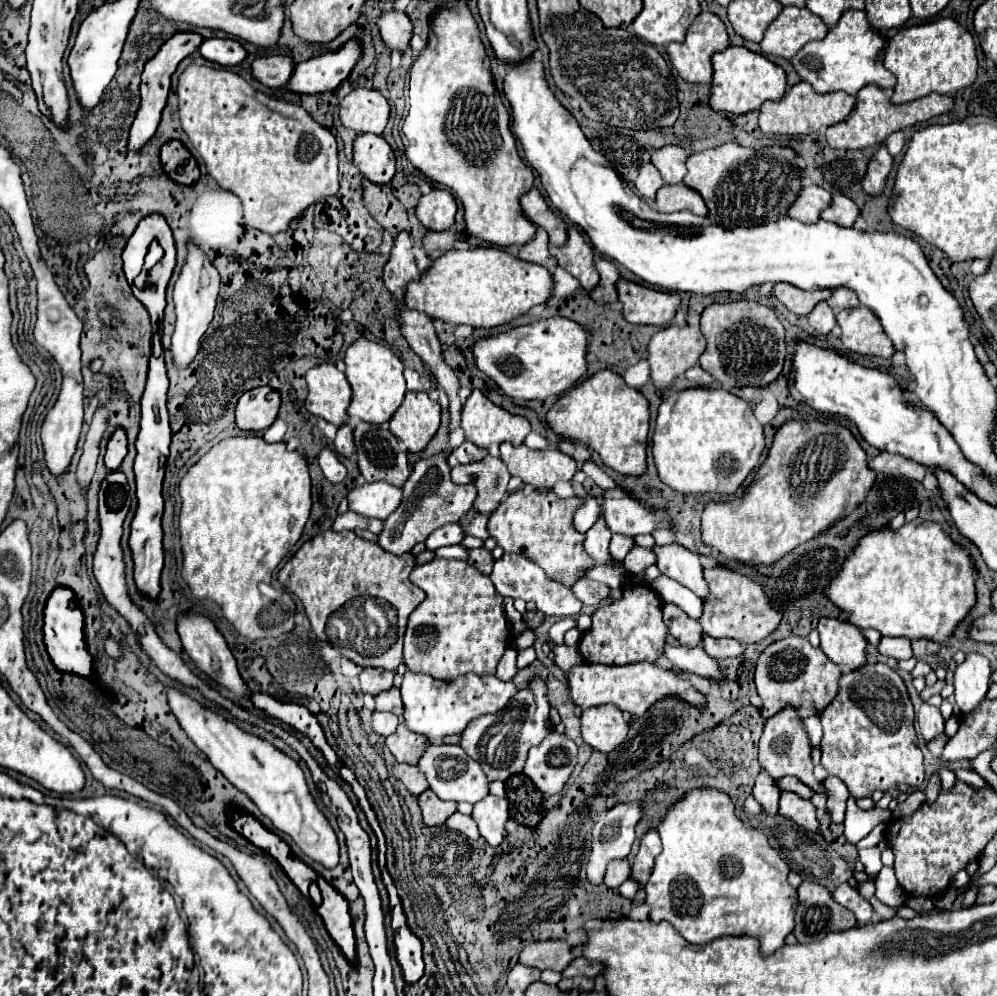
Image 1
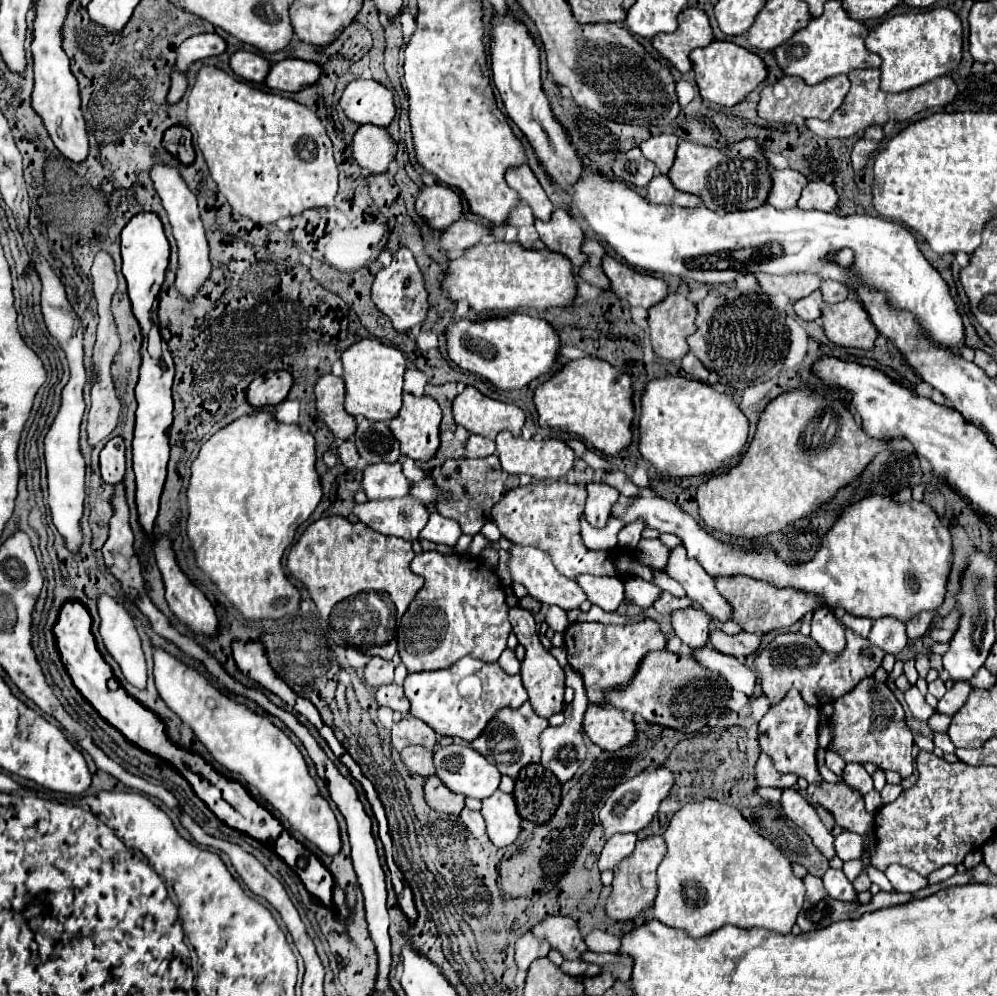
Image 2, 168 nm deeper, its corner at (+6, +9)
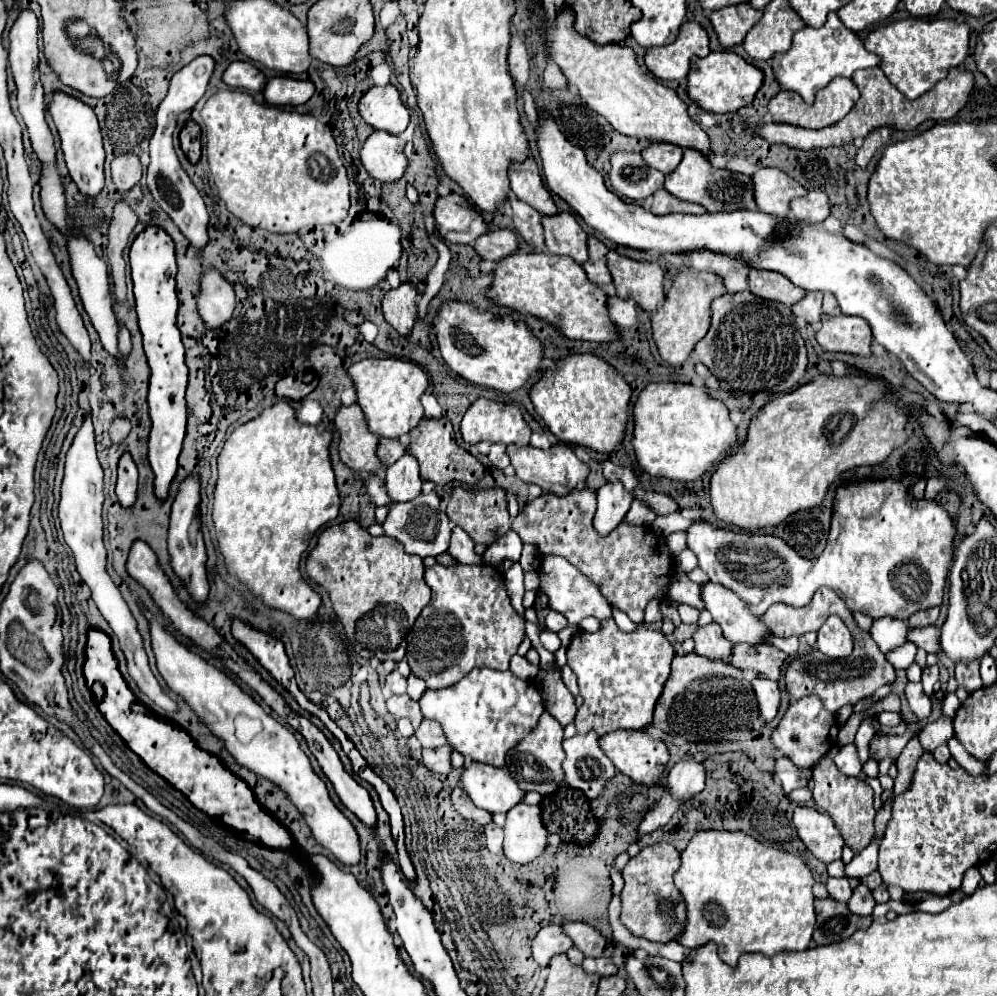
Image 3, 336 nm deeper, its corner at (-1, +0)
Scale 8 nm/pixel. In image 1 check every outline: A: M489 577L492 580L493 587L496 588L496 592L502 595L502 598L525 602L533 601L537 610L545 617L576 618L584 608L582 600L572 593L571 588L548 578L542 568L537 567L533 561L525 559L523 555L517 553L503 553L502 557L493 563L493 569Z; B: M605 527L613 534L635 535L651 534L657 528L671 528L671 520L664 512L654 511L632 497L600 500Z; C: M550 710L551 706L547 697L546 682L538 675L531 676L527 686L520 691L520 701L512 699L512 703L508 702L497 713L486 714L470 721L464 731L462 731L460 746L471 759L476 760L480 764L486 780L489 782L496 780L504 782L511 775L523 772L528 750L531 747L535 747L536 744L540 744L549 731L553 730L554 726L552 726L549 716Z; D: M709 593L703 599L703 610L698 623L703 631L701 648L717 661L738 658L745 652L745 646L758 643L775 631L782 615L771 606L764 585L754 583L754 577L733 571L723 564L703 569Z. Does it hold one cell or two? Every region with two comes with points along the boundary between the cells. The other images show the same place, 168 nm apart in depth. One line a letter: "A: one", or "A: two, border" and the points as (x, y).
A: one
B: one
C: one
D: two, border (703, 634), (714, 637), (735, 638), (745, 645)

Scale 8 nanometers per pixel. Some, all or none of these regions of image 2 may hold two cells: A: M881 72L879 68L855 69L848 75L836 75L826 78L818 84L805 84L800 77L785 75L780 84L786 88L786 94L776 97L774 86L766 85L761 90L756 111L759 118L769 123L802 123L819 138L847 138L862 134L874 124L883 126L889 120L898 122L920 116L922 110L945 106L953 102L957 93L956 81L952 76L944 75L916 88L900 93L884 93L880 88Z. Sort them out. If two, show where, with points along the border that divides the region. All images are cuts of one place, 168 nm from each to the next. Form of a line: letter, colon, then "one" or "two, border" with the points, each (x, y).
A: two, border (848, 75), (850, 87), (845, 98), (827, 119), (806, 118), (800, 122)

